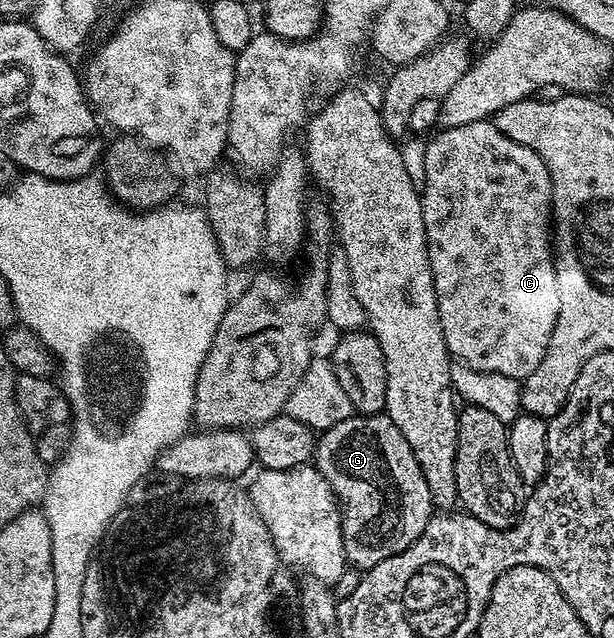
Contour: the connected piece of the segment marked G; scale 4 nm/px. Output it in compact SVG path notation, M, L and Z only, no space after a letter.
M385 412L351 416L321 431L314 444L312 465L320 472L320 476L324 476L338 500L342 512L344 556L347 563L359 572L370 570L380 564L380 560L388 560L388 556L404 552L404 548L411 546L430 522L432 503L428 484L420 472L420 466L416 464L416 456L408 440L404 440L404 432L392 424Z

